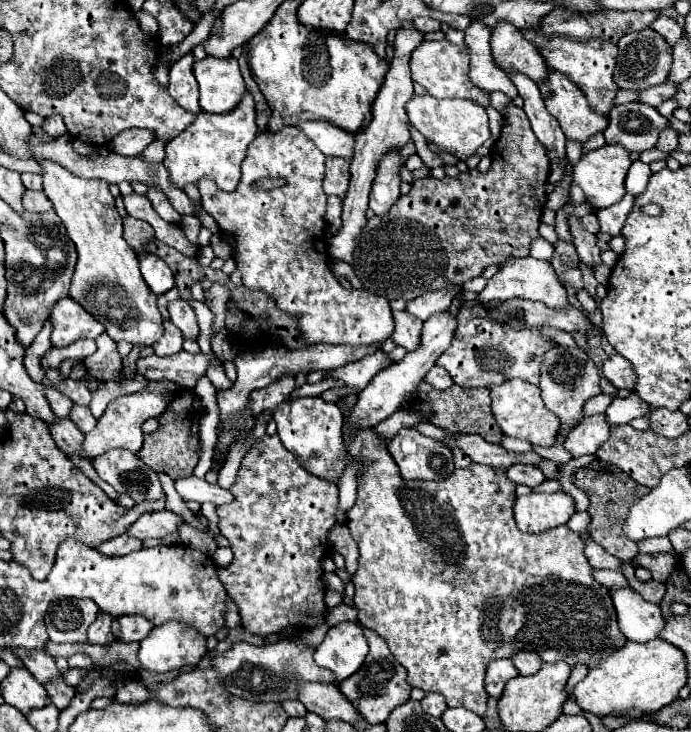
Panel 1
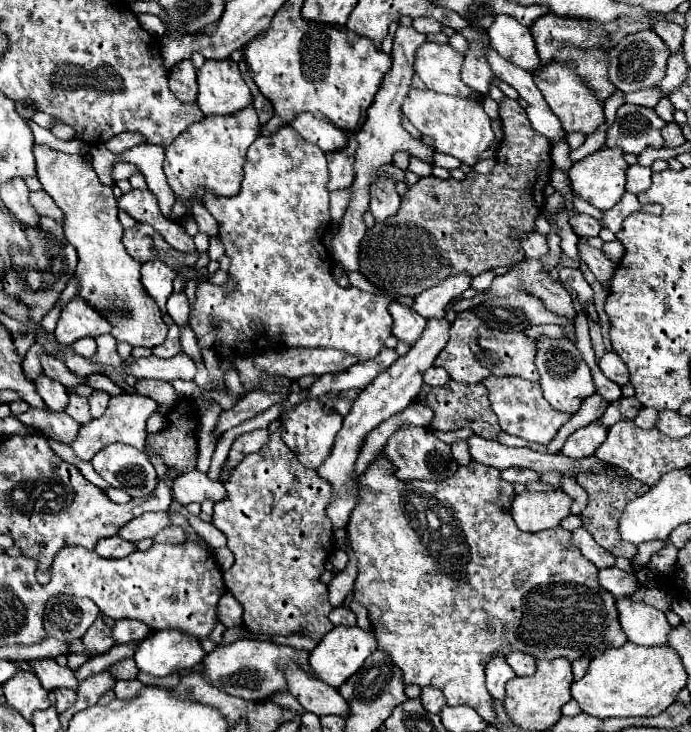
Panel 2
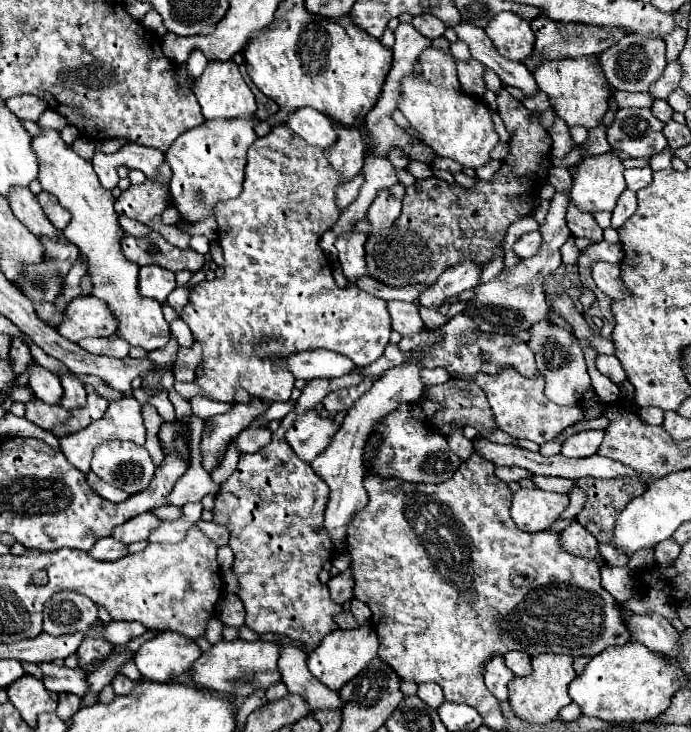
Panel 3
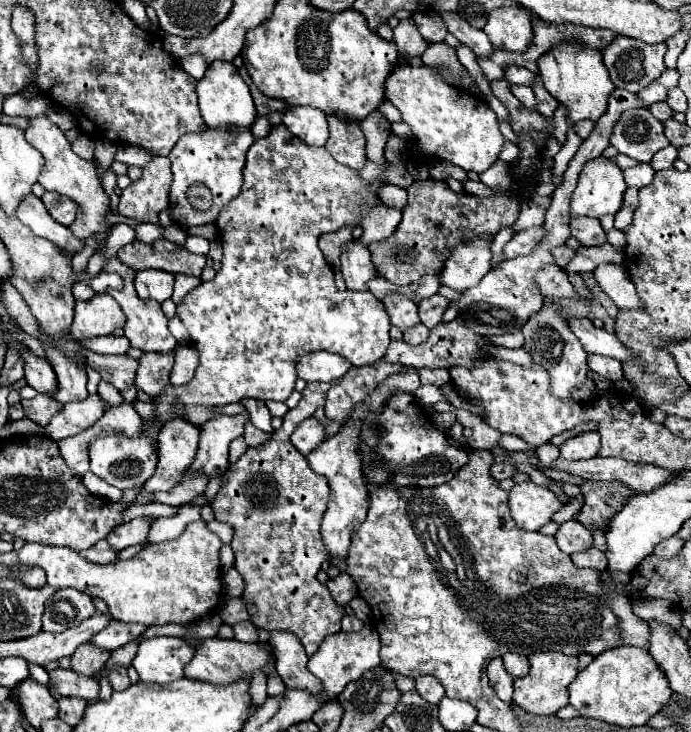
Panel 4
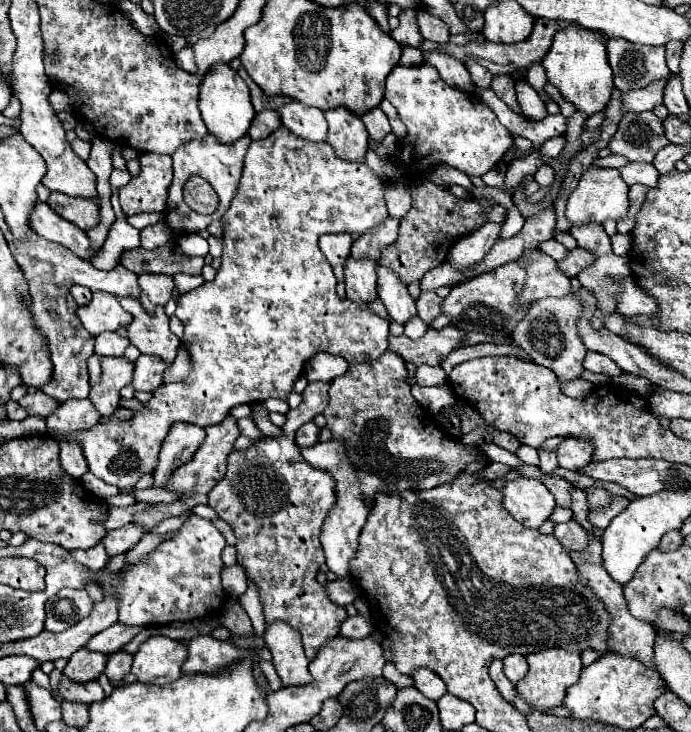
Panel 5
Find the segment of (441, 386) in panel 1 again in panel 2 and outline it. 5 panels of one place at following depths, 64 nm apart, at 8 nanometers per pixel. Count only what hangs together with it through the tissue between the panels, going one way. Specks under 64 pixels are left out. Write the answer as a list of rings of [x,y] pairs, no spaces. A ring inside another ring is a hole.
[[[428,368],[424,372],[424,382],[430,386],[446,386],[450,380],[450,376],[446,374],[444,368]]]

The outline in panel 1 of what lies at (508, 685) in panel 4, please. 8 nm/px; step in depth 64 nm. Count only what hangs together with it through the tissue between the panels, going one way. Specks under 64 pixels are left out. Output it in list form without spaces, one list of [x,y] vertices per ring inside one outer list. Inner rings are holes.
[[[494,660],[486,670],[486,692],[494,698],[502,696],[502,690],[510,678],[518,676],[518,670],[510,660]]]

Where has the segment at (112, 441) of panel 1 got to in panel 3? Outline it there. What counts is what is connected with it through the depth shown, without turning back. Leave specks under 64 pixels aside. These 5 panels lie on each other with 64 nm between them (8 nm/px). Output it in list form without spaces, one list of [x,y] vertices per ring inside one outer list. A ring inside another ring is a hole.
[[[122,398],[118,402],[112,402],[104,414],[104,418],[100,418],[98,422],[92,422],[90,426],[86,426],[84,430],[80,430],[78,434],[70,434],[66,438],[60,438],[60,448],[62,454],[66,456],[66,460],[78,468],[80,472],[88,474],[90,472],[90,460],[92,460],[92,452],[96,446],[100,446],[102,442],[108,440],[132,440],[136,444],[144,444],[144,424],[142,424],[142,412],[140,412],[140,404],[134,398]]]

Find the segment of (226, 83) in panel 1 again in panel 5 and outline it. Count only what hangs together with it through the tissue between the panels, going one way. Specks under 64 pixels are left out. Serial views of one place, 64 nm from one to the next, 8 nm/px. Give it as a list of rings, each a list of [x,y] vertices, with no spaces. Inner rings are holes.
[[[228,64],[212,66],[206,74],[206,78],[202,80],[202,84],[200,84],[200,112],[202,112],[202,120],[208,128],[208,132],[220,144],[232,144],[238,138],[242,138],[248,132],[250,122],[256,114],[250,104],[250,92],[248,92],[246,82]]]

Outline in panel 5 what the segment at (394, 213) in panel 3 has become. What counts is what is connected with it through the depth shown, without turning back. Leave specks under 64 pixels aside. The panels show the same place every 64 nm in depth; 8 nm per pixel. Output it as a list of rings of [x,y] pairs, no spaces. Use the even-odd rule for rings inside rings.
[[[390,216],[382,226],[378,226],[378,230],[372,230],[370,234],[360,236],[352,244],[352,258],[356,258],[356,260],[368,258],[368,260],[372,260],[372,262],[378,264],[380,256],[382,256],[382,250],[396,242],[398,224],[400,224],[400,220],[396,220],[396,218]]]

